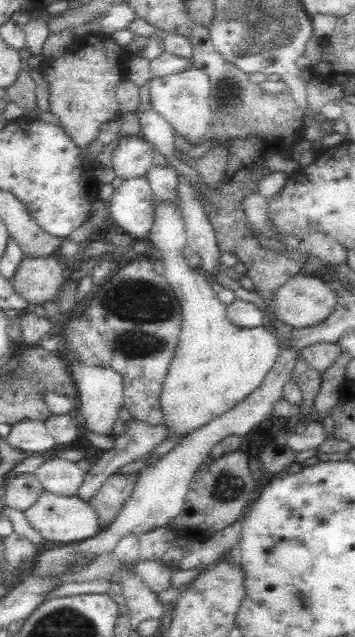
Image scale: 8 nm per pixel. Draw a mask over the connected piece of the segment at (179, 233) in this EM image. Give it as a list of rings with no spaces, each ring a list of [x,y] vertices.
[[[157,202],[157,218],[155,226],[148,235],[146,241],[153,242],[160,258],[165,266],[163,274],[172,286],[174,294],[182,307],[180,333],[177,337],[175,352],[168,364],[168,371],[163,379],[159,393],[161,405],[162,424],[165,429],[164,440],[182,439],[207,424],[213,418],[217,418],[231,410],[236,404],[245,400],[256,388],[261,386],[267,373],[273,368],[279,341],[274,333],[265,327],[239,328],[226,318],[226,305],[219,299],[219,295],[211,288],[211,280],[204,273],[195,272],[195,268],[189,266],[181,258],[181,247],[186,243],[186,230],[182,212],[173,205]]]

